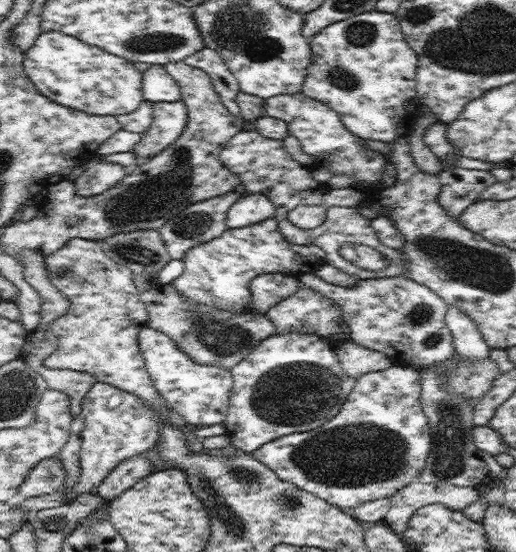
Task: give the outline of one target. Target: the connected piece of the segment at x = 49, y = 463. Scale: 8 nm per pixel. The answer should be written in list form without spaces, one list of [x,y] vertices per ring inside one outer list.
[[[59,456],[47,457],[21,483],[19,493],[24,498],[46,495],[56,491],[64,483],[65,470]]]

